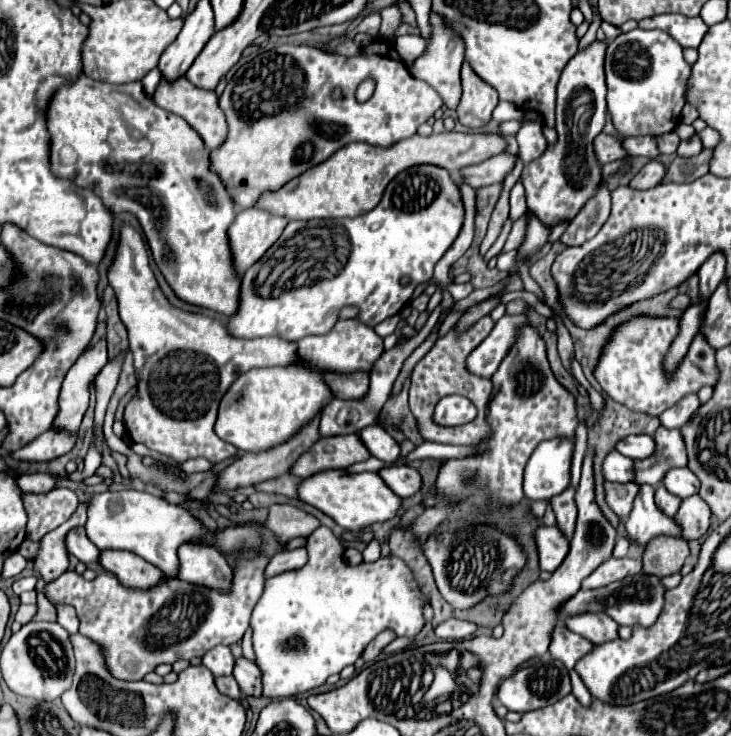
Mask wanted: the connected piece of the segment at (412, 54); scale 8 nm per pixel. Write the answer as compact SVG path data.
M413 34L411 36L399 36L399 38L395 38L393 44L405 62L413 62L419 56L419 52L423 50L423 38L413 36Z

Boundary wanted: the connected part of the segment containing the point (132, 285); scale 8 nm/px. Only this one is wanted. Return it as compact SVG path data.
M121 224L119 228L119 244L107 268L107 280L119 302L119 318L129 332L129 348L139 380L137 396L127 404L123 418L131 440L177 462L203 456L217 464L235 458L237 448L213 432L223 394L239 374L251 368L297 364L297 344L273 336L255 340L235 338L213 318L173 308L151 272L142 235L129 224Z

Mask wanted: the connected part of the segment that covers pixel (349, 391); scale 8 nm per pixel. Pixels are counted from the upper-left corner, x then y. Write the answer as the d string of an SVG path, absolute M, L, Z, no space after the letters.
M325 372L323 378L325 378L333 398L361 400L369 392L369 374L367 372L351 372L351 374Z

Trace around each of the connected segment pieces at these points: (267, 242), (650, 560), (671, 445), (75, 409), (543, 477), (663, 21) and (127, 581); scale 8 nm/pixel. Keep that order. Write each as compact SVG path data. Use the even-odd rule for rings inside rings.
M259 208L241 210L229 226L235 270L243 274L249 266L253 266L269 250L269 246L277 242L287 222L287 218L273 216Z
M653 538L643 550L643 572L659 578L675 574L681 570L687 556L689 546L683 538Z
M659 426L653 438L655 438L655 452L645 460L633 462L635 464L633 482L656 487L667 474L667 470L677 466L687 466L687 452L679 430L669 430Z
M101 338L99 342L93 344L93 348L85 350L69 368L63 380L59 396L59 414L53 426L71 432L79 430L83 414L87 412L89 406L89 390L105 364L107 364L107 344L105 338Z
M575 436L543 440L525 468L523 492L529 500L549 500L569 486Z
M661 14L661 16L645 18L645 20L639 22L639 28L645 28L645 30L653 30L653 28L665 30L683 48L699 48L703 36L709 30L709 26L699 16L689 18L689 16L681 16L681 14Z
M103 550L99 554L99 564L107 572L113 572L121 580L121 584L129 588L151 588L163 578L157 566L125 550Z

